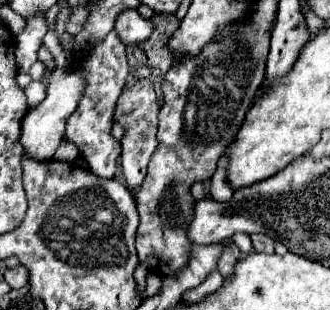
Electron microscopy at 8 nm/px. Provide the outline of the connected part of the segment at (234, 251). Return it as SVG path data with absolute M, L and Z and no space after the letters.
M225 245L225 249L223 249L223 253L221 253L221 257L219 257L219 261L217 261L217 269L219 269L219 273L223 275L223 277L229 277L231 273L233 273L233 265L235 265L235 261L239 259L239 249L237 249L237 245Z

